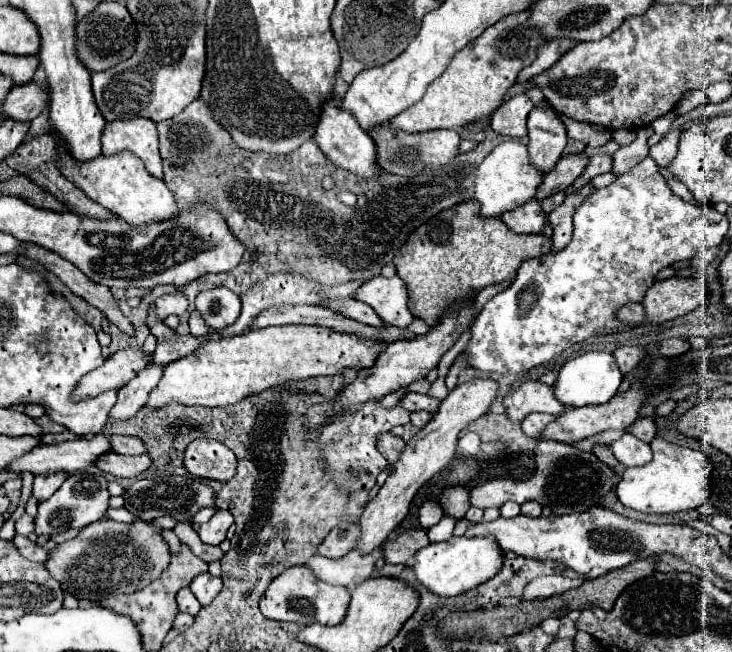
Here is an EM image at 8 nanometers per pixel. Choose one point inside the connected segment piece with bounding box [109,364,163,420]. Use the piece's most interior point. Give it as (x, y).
(132, 396)

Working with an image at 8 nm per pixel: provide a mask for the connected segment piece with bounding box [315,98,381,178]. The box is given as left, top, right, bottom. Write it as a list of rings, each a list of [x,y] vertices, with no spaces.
[[[331,98],[327,100],[327,106],[321,112],[321,120],[317,124],[317,132],[315,132],[315,140],[319,144],[319,148],[323,150],[323,154],[339,168],[359,174],[361,178],[375,178],[381,174],[381,168],[377,164],[377,146],[373,142],[373,138],[365,132],[361,132],[361,128],[357,128],[357,122],[349,116],[349,112],[341,112],[339,104]]]

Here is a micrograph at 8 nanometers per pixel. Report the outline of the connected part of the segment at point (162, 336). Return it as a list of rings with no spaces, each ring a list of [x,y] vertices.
[[[149,316],[147,324],[149,324],[149,330],[157,336],[157,350],[151,356],[151,362],[155,366],[167,366],[169,362],[175,362],[177,358],[183,358],[189,352],[193,352],[201,342],[209,340],[209,338],[195,338],[191,334],[179,336],[167,324],[157,322],[155,316]]]

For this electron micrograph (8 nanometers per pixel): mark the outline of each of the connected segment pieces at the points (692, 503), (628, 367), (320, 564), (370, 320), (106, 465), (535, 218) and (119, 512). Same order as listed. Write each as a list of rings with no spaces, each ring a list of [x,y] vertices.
[[[655,438],[651,442],[651,450],[653,460],[649,464],[639,468],[627,468],[623,472],[621,482],[615,490],[623,506],[651,514],[673,514],[681,510],[699,508],[703,502],[708,501],[711,494],[709,479],[713,474],[713,462],[701,450],[677,446],[661,438]]]
[[[621,346],[613,352],[623,374],[629,374],[633,368],[637,368],[637,364],[645,358],[645,354],[647,352],[641,346]]]
[[[377,548],[377,552],[373,552],[373,556],[357,556],[357,552],[351,550],[349,554],[345,554],[343,558],[337,558],[337,560],[315,554],[305,562],[305,566],[323,582],[355,586],[371,576],[371,570],[373,570],[377,558],[381,558],[381,548]]]
[[[359,300],[331,302],[331,304],[327,304],[327,308],[335,310],[335,312],[341,312],[341,314],[345,314],[347,318],[353,318],[353,320],[357,320],[357,322],[363,322],[363,324],[367,324],[367,326],[377,326],[377,328],[385,326],[385,322],[375,314],[373,308],[367,306],[367,304],[363,304],[363,302],[359,302]]]
[[[107,452],[105,456],[101,456],[101,460],[97,460],[95,466],[117,478],[133,478],[133,476],[139,476],[141,472],[145,472],[151,464],[153,464],[153,460],[147,454],[125,456],[125,454]]]
[[[531,200],[517,210],[501,214],[501,220],[517,234],[541,234],[547,224],[547,214],[537,200]]]
[[[109,508],[107,510],[107,516],[111,518],[111,520],[115,520],[115,522],[127,522],[127,524],[131,524],[131,522],[135,522],[137,518],[133,516],[133,514],[129,514],[125,508]]]

